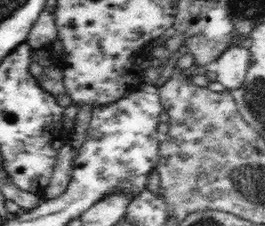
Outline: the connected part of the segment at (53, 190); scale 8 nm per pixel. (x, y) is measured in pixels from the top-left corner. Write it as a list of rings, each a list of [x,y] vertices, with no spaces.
[[[69,144],[60,148],[50,182],[48,186],[45,186],[45,190],[41,194],[43,201],[58,198],[66,190],[72,178],[73,160],[76,155],[77,149],[70,147]]]

